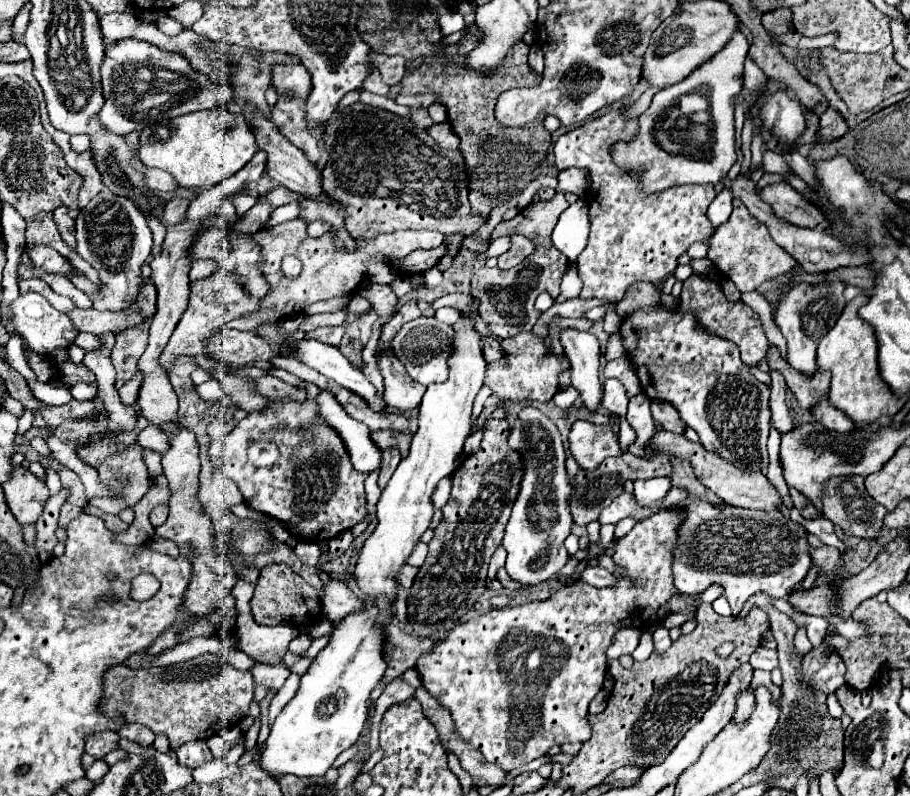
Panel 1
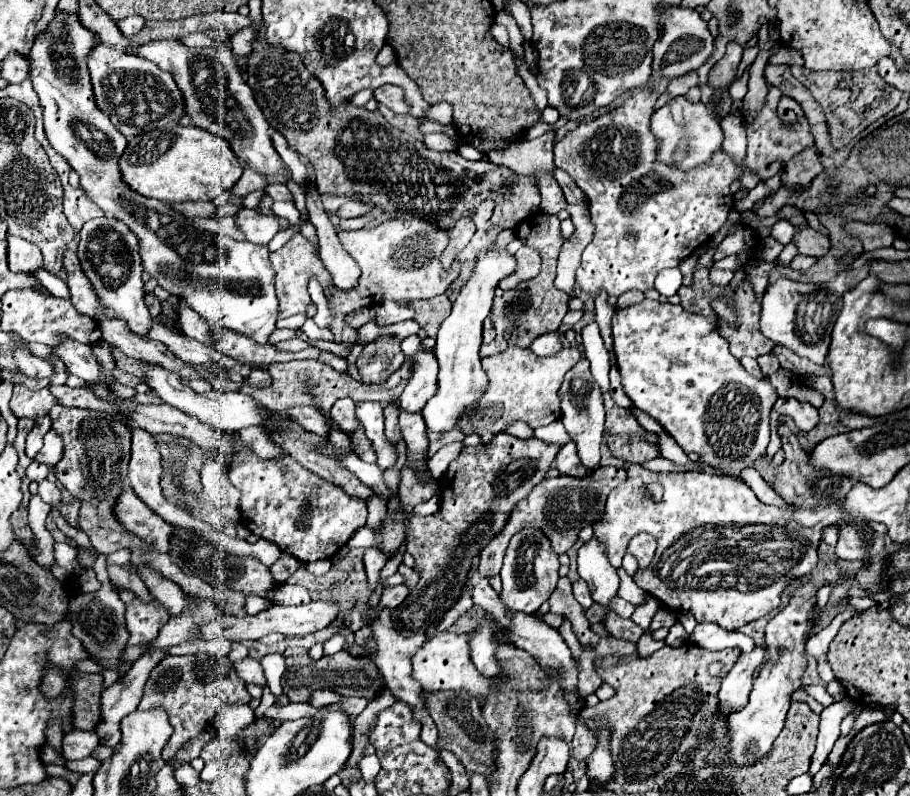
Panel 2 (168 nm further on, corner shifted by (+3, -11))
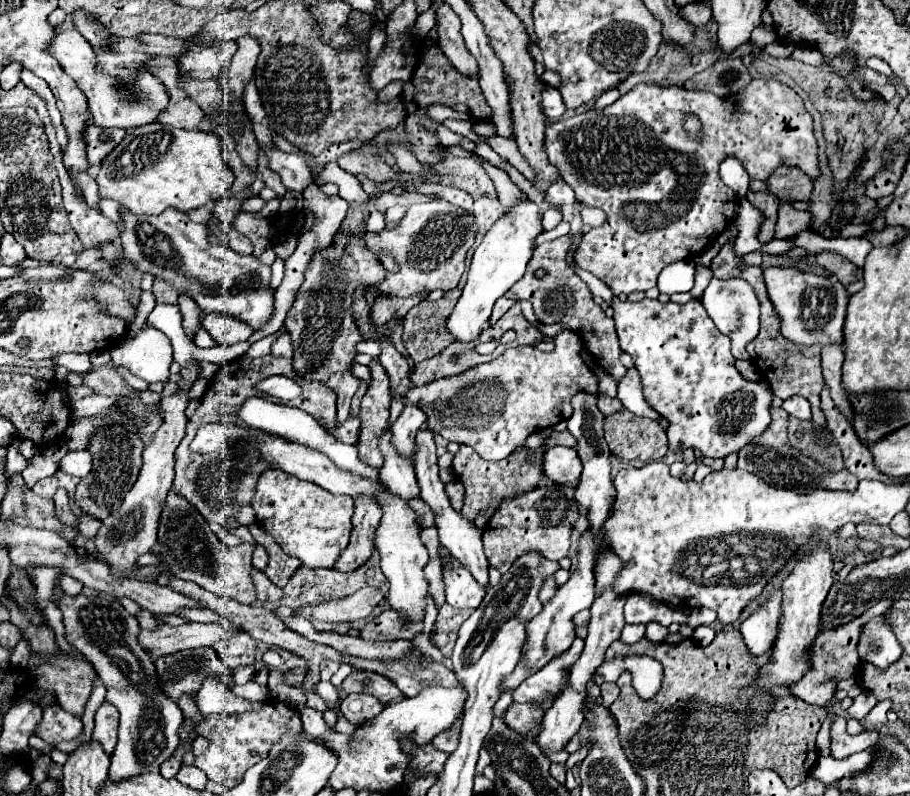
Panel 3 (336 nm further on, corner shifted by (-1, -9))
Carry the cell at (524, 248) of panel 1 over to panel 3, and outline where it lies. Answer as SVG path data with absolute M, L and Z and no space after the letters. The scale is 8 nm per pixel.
M560 237L550 243L542 243L534 249L534 255L530 259L530 265L524 273L524 277L512 285L512 293L516 299L528 299L534 307L534 315L538 323L552 325L560 323L564 329L570 329L580 335L584 349L592 355L596 365L610 373L614 379L624 377L626 367L620 363L622 349L618 345L618 335L614 329L614 321L604 315L604 311L592 301L592 293L588 285L576 277L574 269L566 263L566 253L570 249L572 241L570 237Z

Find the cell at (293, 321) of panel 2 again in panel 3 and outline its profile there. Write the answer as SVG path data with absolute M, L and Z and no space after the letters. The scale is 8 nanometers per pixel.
M268 335L268 337L252 343L250 349L248 349L248 353L246 353L246 357L264 357L264 355L270 355L270 343L272 343L274 339L276 339L276 337Z

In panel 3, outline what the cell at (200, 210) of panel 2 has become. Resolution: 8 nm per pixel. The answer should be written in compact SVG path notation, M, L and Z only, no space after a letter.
M236 229L230 231L230 243L234 247L234 251L238 251L240 255L248 255L252 253L252 241L248 237L244 237L242 233L238 233Z

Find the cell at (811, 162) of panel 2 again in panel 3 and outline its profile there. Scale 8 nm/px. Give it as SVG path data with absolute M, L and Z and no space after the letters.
M778 167L766 179L766 187L774 193L782 203L790 201L806 201L812 193L812 179L806 177L800 169L794 167Z

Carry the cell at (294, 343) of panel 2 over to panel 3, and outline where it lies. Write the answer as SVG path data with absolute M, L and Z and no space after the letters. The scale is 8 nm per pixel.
M282 333L280 337L276 337L276 341L272 343L272 355L280 355L280 357L292 357L292 345L290 345L290 335Z

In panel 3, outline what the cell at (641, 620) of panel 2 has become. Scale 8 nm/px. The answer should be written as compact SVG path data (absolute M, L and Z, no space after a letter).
M624 625L620 641L626 643L626 645L634 645L634 643L638 643L644 637L644 633L646 633L644 625Z

